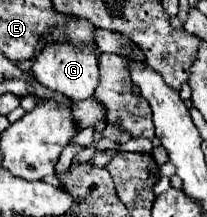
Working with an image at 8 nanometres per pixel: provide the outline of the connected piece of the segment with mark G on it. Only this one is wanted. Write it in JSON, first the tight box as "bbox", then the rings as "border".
{"bbox":[32,41,100,103],"border":[[[60,41],[60,45],[48,45],[48,49],[42,49],[32,65],[32,71],[40,85],[66,95],[74,103],[92,97],[100,79],[98,53],[92,53],[92,49],[76,49],[76,45],[68,45],[68,41]]]}

